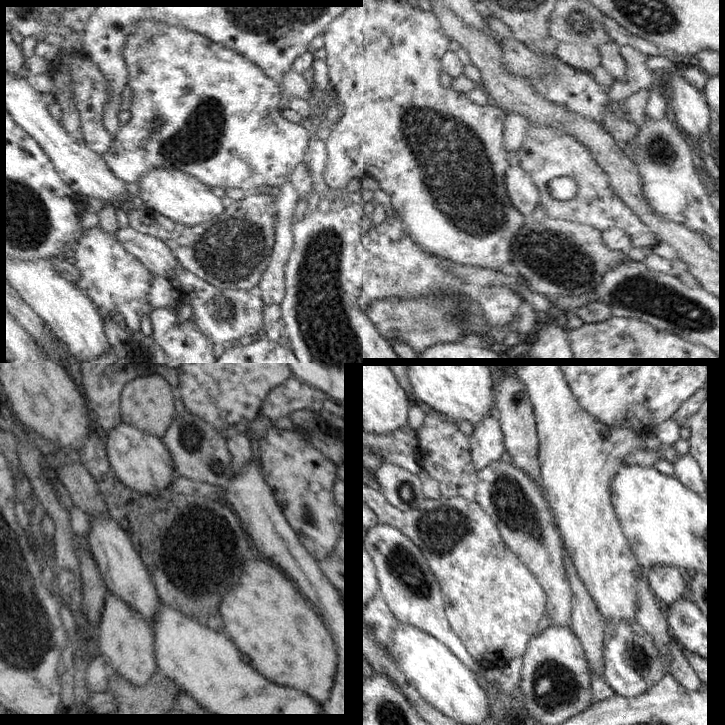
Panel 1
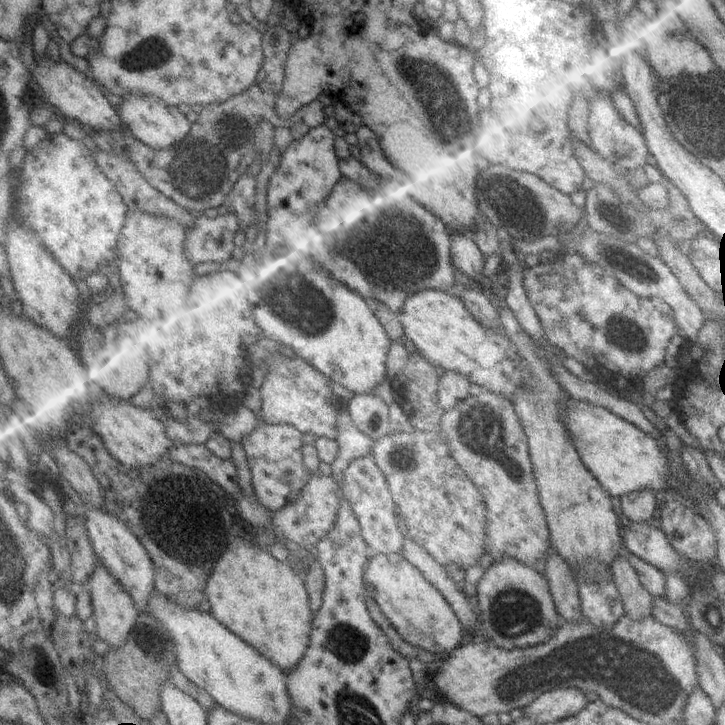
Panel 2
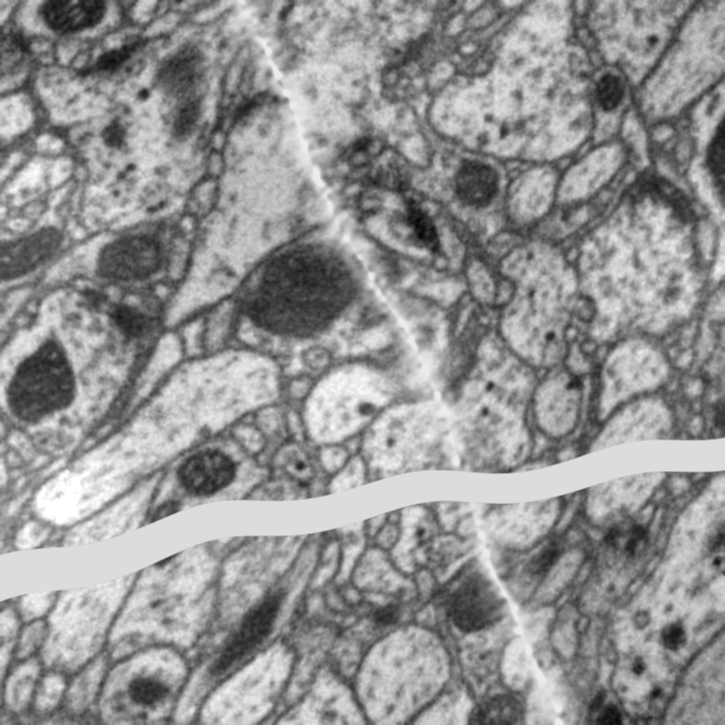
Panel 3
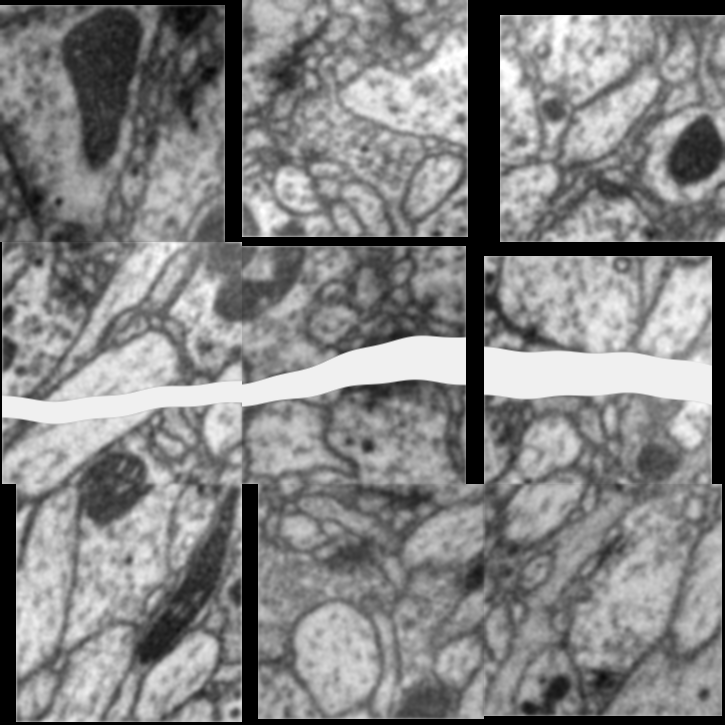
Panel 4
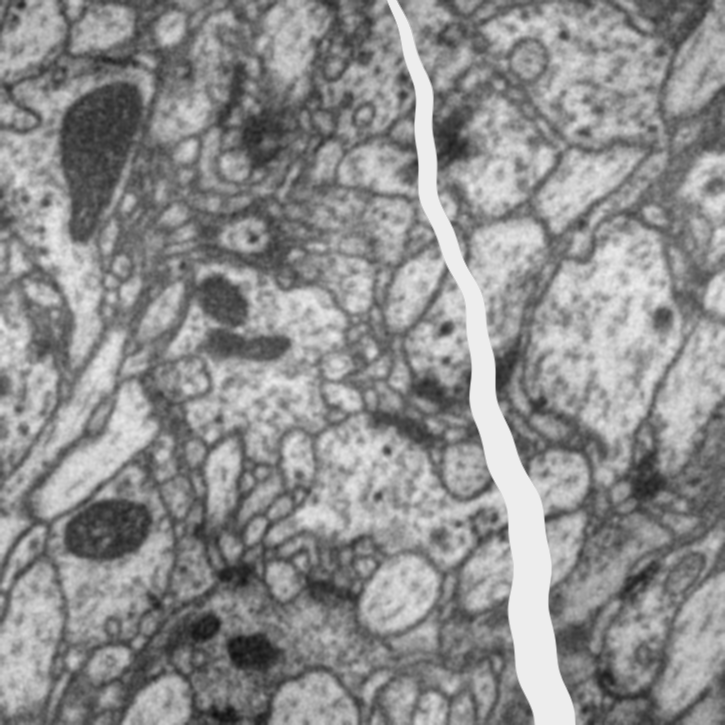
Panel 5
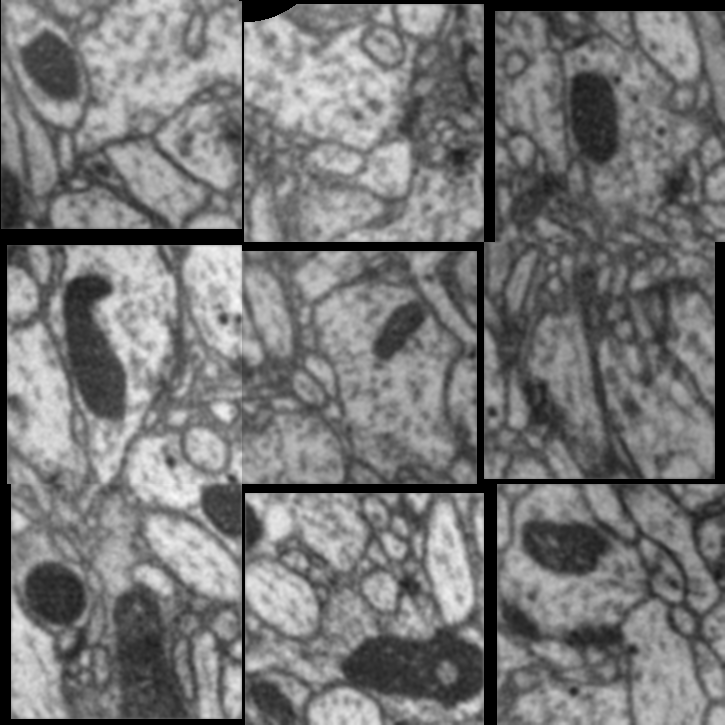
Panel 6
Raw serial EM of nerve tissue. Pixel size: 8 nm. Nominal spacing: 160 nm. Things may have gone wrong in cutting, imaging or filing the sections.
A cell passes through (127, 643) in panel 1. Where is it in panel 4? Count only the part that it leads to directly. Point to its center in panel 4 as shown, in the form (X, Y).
(482, 703)

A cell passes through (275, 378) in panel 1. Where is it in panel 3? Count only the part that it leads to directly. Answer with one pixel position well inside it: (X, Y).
(481, 425)

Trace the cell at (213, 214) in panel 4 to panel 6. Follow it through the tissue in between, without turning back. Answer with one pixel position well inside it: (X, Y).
(393, 358)

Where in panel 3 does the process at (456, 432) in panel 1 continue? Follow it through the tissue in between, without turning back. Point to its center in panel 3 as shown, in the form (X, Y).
(270, 420)

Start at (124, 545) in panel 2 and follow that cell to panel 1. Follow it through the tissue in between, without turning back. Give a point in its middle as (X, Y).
(123, 573)

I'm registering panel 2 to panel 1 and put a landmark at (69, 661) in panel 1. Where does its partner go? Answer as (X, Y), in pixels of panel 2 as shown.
(48, 598)

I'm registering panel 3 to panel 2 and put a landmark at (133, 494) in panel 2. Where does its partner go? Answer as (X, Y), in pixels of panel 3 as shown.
(535, 555)

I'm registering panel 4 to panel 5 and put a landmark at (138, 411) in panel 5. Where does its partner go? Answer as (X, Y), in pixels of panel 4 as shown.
(148, 353)

